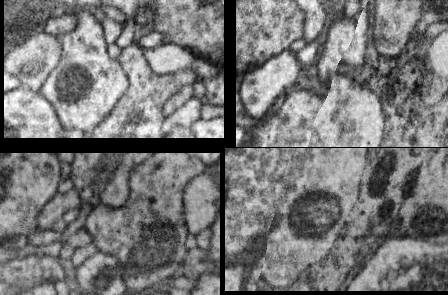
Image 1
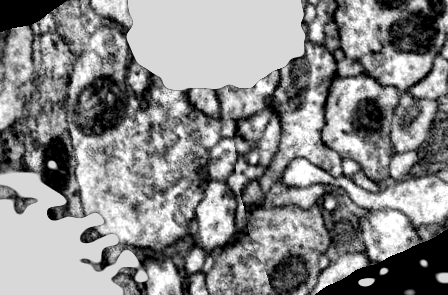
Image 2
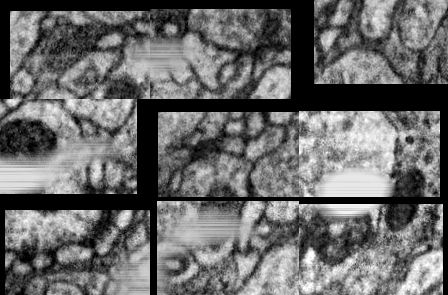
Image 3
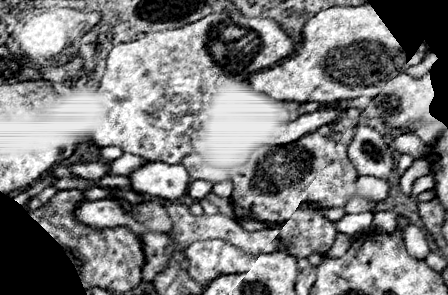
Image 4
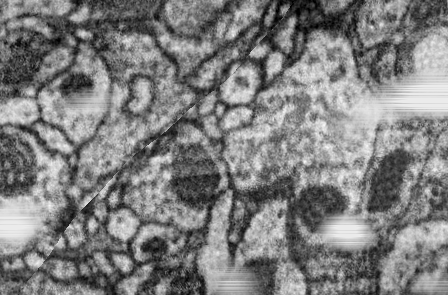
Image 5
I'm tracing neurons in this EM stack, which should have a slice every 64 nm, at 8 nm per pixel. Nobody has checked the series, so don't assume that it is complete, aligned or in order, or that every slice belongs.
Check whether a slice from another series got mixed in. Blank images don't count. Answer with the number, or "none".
none

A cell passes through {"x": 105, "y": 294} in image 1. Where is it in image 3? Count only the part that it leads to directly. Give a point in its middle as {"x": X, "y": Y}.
{"x": 167, "y": 263}

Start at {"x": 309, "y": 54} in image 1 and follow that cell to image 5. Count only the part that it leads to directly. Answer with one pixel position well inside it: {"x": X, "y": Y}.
{"x": 275, "y": 63}

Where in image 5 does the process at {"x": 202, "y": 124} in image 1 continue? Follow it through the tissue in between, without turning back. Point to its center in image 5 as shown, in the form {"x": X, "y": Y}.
{"x": 236, "y": 117}

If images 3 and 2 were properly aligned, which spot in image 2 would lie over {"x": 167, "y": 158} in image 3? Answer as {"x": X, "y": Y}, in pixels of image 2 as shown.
{"x": 299, "y": 84}

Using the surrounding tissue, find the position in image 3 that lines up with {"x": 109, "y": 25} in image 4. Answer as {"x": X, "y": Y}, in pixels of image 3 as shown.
{"x": 420, "y": 145}

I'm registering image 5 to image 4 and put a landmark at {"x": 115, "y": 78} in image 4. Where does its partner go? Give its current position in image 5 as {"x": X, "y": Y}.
{"x": 358, "y": 92}

